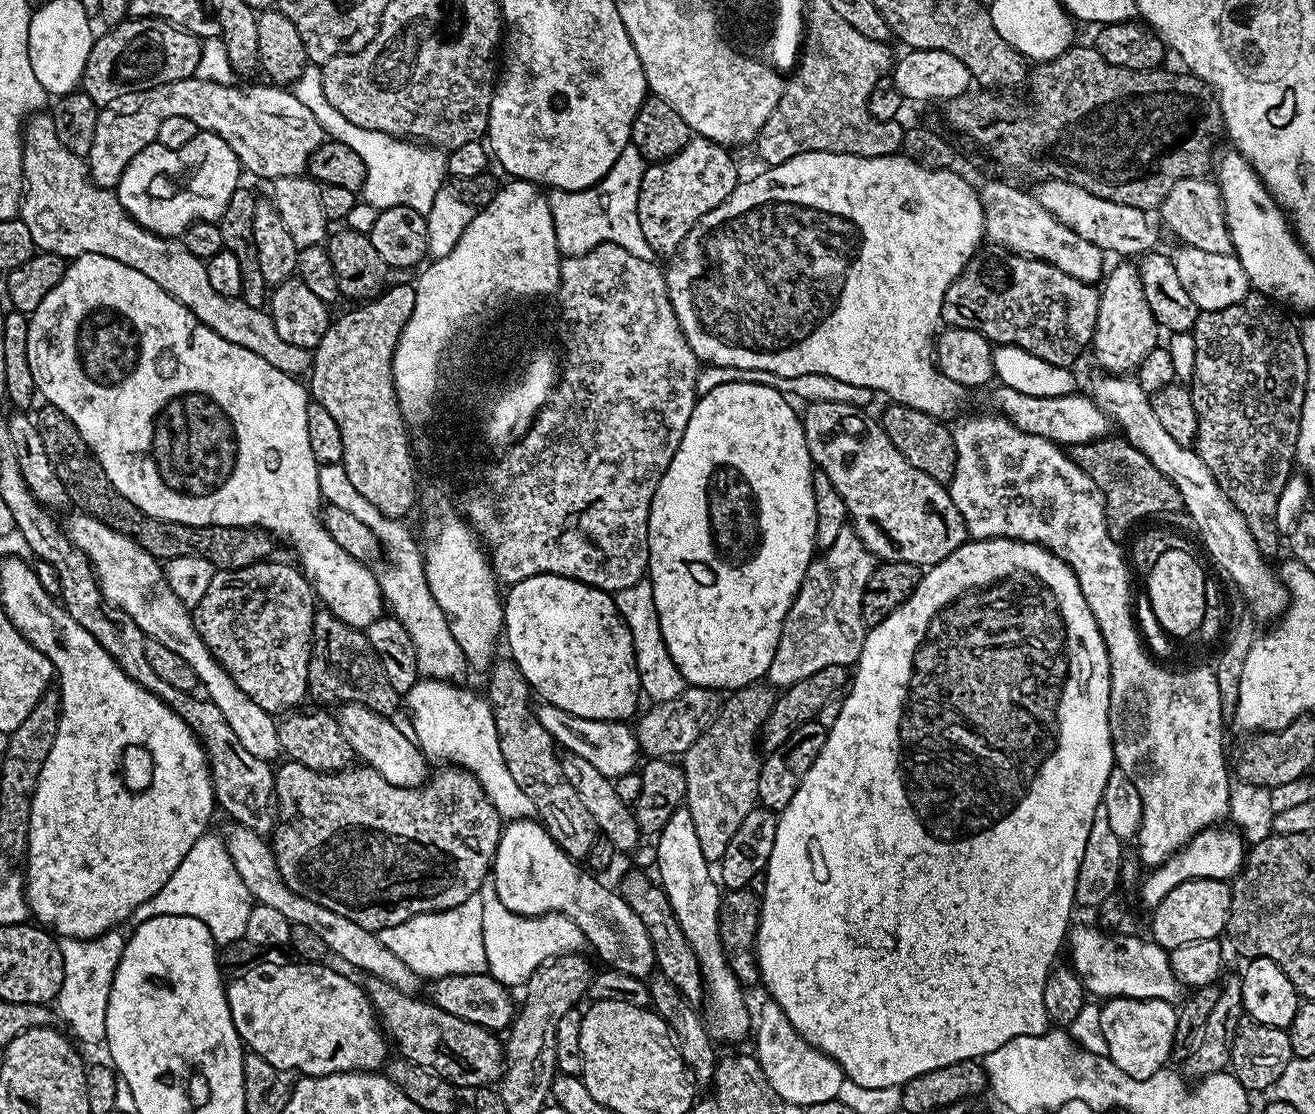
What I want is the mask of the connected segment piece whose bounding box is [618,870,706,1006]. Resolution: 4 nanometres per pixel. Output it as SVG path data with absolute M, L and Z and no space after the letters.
M630 870L620 884L618 883L618 891L623 900L638 914L638 918L642 919L642 924L646 926L647 933L650 934L659 975L666 977L674 986L677 986L679 992L692 1005L699 1005L699 1001L702 1002L706 994L701 964L698 962L693 947L690 946L690 942L682 932L677 915L674 914L673 907L670 906L669 898L663 888L653 879L651 881L642 871Z

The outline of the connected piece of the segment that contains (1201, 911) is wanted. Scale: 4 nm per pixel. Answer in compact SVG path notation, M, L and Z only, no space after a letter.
M1198 878L1174 886L1170 894L1155 901L1156 909L1152 912L1150 933L1152 943L1159 948L1171 950L1178 946L1186 946L1186 942L1217 939L1228 926L1231 893L1231 883L1227 879L1224 881L1219 878Z

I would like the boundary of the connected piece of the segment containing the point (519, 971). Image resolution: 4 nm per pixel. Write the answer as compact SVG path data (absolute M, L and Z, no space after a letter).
M485 882L479 890L478 895L482 898L482 942L486 946L486 962L488 963L488 972L498 982L509 986L522 986L534 974L534 970L544 961L549 960L551 956L563 956L565 952L574 952L585 943L582 930L560 912L548 912L545 916L519 916L506 906L496 896L494 886L490 882Z

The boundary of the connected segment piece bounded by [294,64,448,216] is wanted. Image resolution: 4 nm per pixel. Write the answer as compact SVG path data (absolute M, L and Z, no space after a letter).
M310 64L294 85L296 97L333 140L338 140L352 150L365 163L366 182L361 192L363 201L384 211L395 205L417 210L425 216L434 204L434 198L442 191L444 180L447 181L447 155L431 146L414 143L401 137L382 134L381 131L363 130L356 127L348 118L343 117L326 99L322 90L322 74L319 65Z

